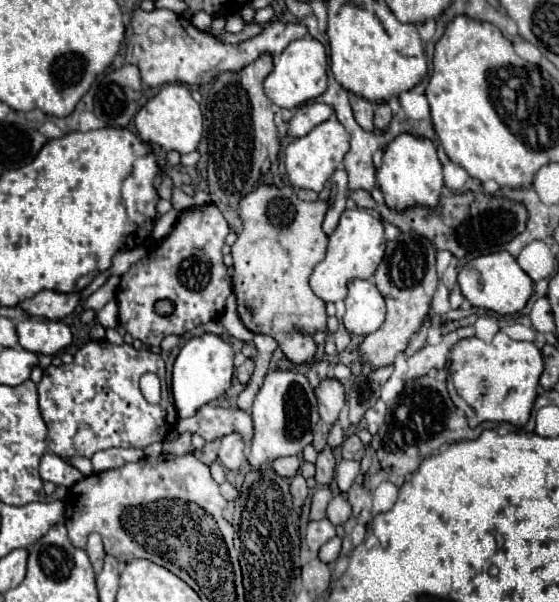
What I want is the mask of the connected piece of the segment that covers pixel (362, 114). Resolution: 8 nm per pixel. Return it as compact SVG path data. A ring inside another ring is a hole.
M358 97L354 103L352 103L352 109L354 109L354 117L358 121L358 125L364 129L364 131L372 131L374 129L374 105L362 97Z

